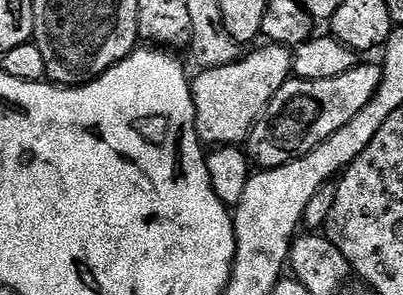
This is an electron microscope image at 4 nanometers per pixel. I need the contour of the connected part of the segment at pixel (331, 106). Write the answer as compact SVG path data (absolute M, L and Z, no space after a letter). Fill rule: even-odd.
M377 62L365 63L353 67L348 73L340 73L340 77L328 77L324 81L287 79L250 130L249 158L262 169L288 165L288 161L312 153L312 149L325 143L336 129L344 129L344 125L348 125L348 121L352 121L368 101L372 101L382 84L381 66Z

